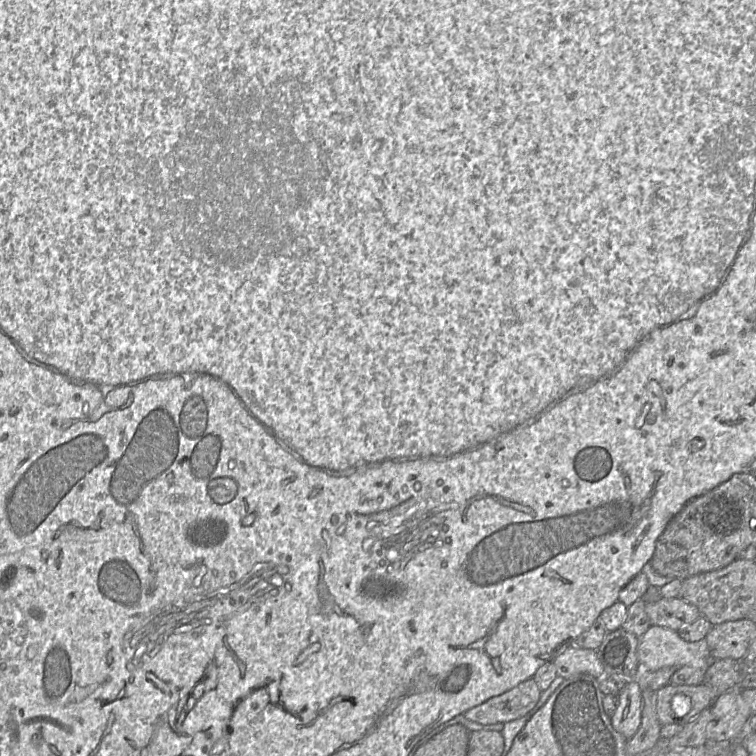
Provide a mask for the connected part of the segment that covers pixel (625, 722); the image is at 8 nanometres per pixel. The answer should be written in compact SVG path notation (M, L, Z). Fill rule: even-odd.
M629 680L616 697L617 708L610 720L614 729L629 740L641 724L642 690L636 680Z

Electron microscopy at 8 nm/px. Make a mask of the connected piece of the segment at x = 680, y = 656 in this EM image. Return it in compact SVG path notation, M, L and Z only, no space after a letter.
M655 625L638 638L637 653L644 671L664 667L708 667L713 660L705 638L688 642L677 631Z

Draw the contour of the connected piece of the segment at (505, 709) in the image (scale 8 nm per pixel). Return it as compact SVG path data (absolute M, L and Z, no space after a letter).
M533 678L467 710L466 719L483 725L506 723L528 714L537 704L541 690Z

